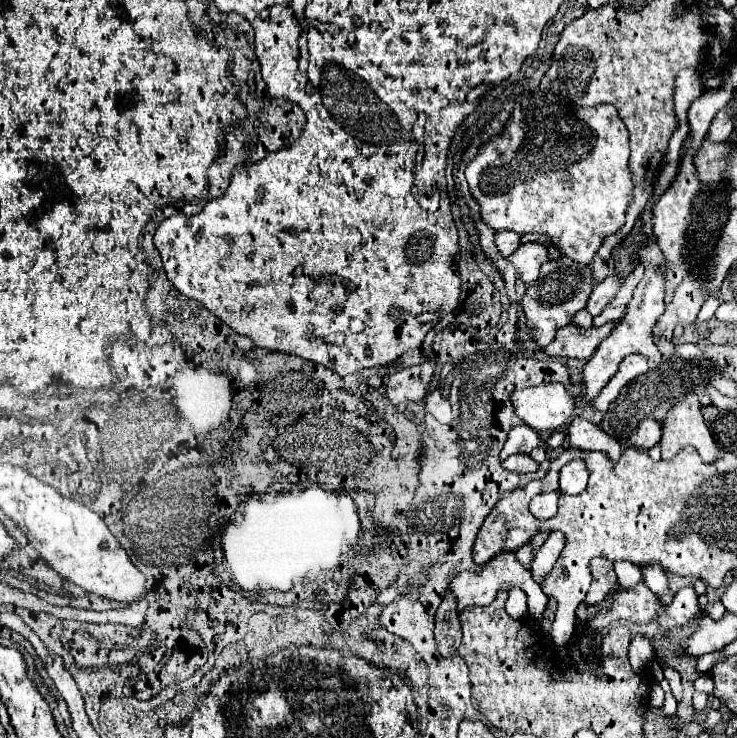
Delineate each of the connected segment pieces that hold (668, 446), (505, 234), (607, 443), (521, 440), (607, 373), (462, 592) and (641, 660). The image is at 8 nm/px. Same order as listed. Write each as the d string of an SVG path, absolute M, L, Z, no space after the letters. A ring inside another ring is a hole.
M694 393L686 395L680 403L674 405L674 409L662 421L662 429L662 459L672 459L688 443L696 447L706 463L716 461L720 455L720 447L716 445L710 429L704 423L700 399Z
M498 231L496 233L496 245L498 245L500 253L506 257L512 255L520 247L520 243L522 243L522 235L518 235L514 231Z
M590 423L590 433L580 433L580 449L582 451L604 451L612 459L620 457L622 447L616 439L606 435L598 425Z
M522 423L522 425L516 425L508 433L508 441L506 441L500 457L508 459L510 455L518 455L518 453L530 455L536 447L542 447L542 445L544 445L544 437L536 429L532 429L526 423Z
M646 245L638 251L640 261L646 265L644 279L638 283L632 301L628 303L626 315L620 319L620 325L610 333L604 343L596 349L596 353L590 357L590 361L584 367L584 381L582 381L582 397L592 401L600 389L612 379L612 375L618 371L618 363L630 355L630 353L642 353L655 367L662 363L662 353L656 349L652 341L652 327L658 321L658 317L664 313L664 273L658 273L656 267L664 263L664 257L660 255L660 249L656 245Z
M502 551L502 553L494 555L488 563L482 565L480 573L460 573L458 577L452 579L448 591L452 591L456 595L456 599L458 599L458 611L462 611L468 605L486 605L486 603L492 603L492 599L496 597L496 593L500 589L506 589L506 587L522 587L522 591L526 591L526 595L528 595L528 613L532 617L536 617L536 619L542 617L542 613L548 607L548 597L544 595L544 591L540 589L540 585L534 583L532 575L524 567L520 567L516 563L516 553L514 551Z
M637 636L629 648L628 660L634 671L646 667L654 657L652 642L644 636ZM633 647L633 648L632 648ZM635 647L635 648L634 648Z

